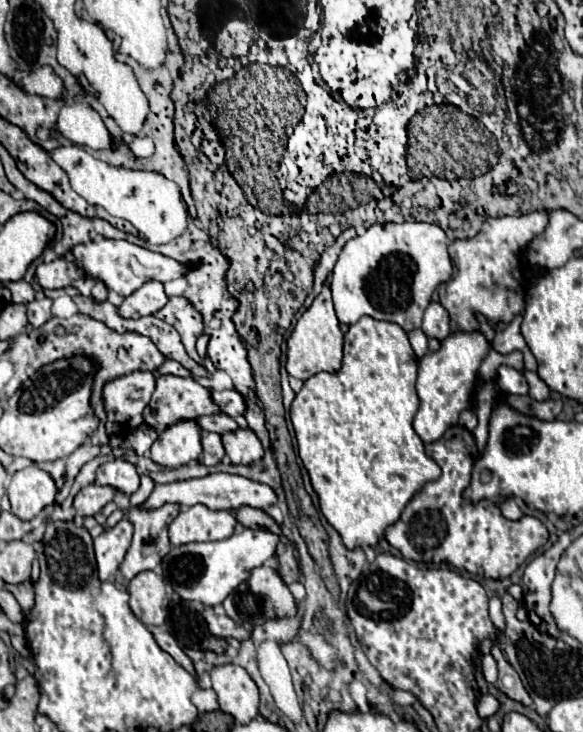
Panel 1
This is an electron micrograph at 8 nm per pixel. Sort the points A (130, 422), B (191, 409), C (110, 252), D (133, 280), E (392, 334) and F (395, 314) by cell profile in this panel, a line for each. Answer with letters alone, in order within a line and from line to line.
A
B
C D
E
F

